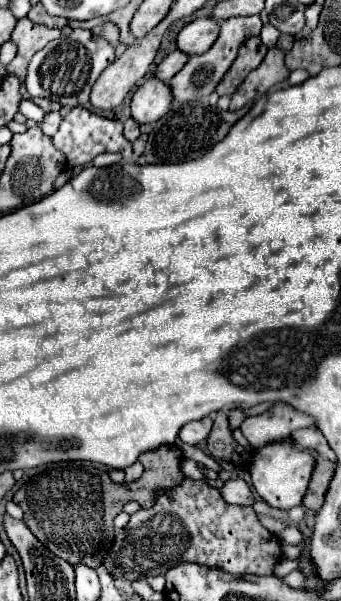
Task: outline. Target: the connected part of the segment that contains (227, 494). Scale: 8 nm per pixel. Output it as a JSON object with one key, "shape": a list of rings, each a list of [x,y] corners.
{"shape":[[[227,480],[221,488],[221,496],[227,504],[253,504],[253,494],[245,480]]]}

